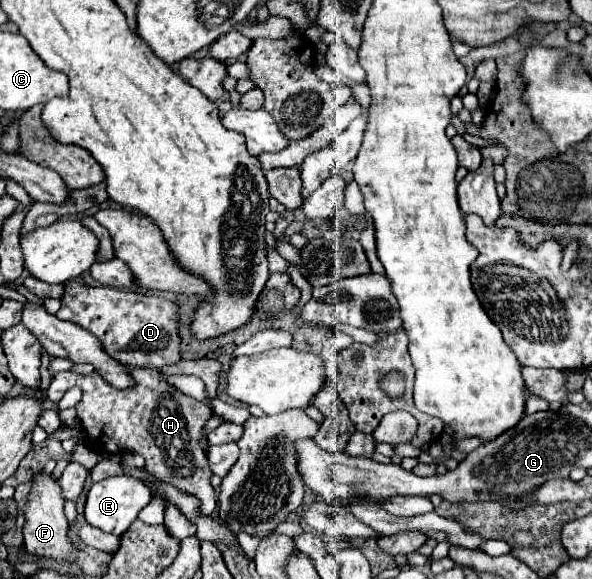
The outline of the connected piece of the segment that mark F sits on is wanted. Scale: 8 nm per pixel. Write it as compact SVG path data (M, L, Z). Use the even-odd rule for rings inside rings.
M42 472L38 478L32 478L32 488L26 498L26 506L22 510L24 520L26 520L24 528L22 528L22 536L24 536L24 546L30 554L38 554L44 558L54 558L54 560L76 554L76 550L72 548L72 544L66 538L68 520L66 520L62 508L64 508L64 498L62 498L62 490L60 490L58 482L46 472Z

